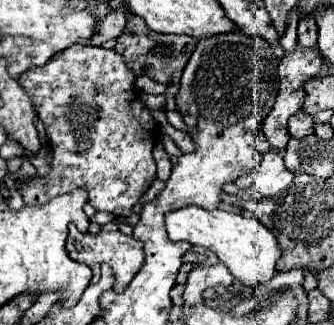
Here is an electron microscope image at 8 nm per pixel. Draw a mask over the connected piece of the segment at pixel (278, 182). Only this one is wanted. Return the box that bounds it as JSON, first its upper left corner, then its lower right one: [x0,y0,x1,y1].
[253,152,293,196]

